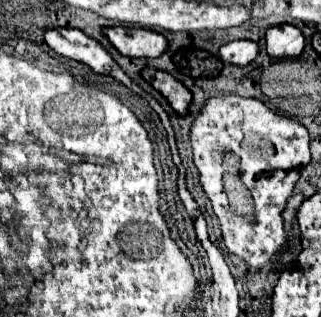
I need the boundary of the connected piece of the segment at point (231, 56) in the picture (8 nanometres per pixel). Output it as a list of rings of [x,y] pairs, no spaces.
[[[234,40],[220,48],[220,56],[224,62],[246,66],[258,56],[258,44],[252,40]]]

